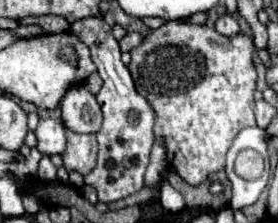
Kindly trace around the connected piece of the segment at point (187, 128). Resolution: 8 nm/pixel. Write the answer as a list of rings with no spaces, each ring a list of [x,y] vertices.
[[[184,19],[168,21],[162,27],[150,31],[148,35],[144,35],[142,43],[130,51],[132,59],[128,69],[132,73],[136,91],[146,97],[156,113],[154,137],[166,147],[168,167],[192,187],[210,181],[210,177],[222,171],[226,163],[226,151],[230,149],[238,131],[242,127],[256,125],[254,91],[258,75],[252,53],[254,43],[244,33],[224,37],[208,25],[194,25]]]

